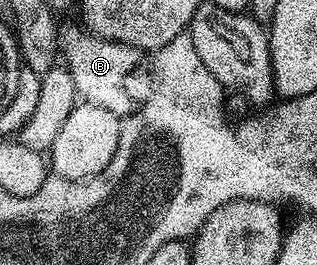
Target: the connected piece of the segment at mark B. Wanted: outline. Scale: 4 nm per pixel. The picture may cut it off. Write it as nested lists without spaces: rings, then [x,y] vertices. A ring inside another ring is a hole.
[[[70,26],[61,31],[60,54],[64,59],[64,65],[72,76],[72,84],[76,84],[76,92],[82,102],[104,108],[115,114],[120,119],[132,113],[136,108],[136,102],[130,99],[126,91],[126,81],[130,73],[138,66],[138,61],[144,58],[143,51],[128,44],[110,42],[107,38],[98,38],[95,34]],[[78,29],[78,30],[77,30]]]

